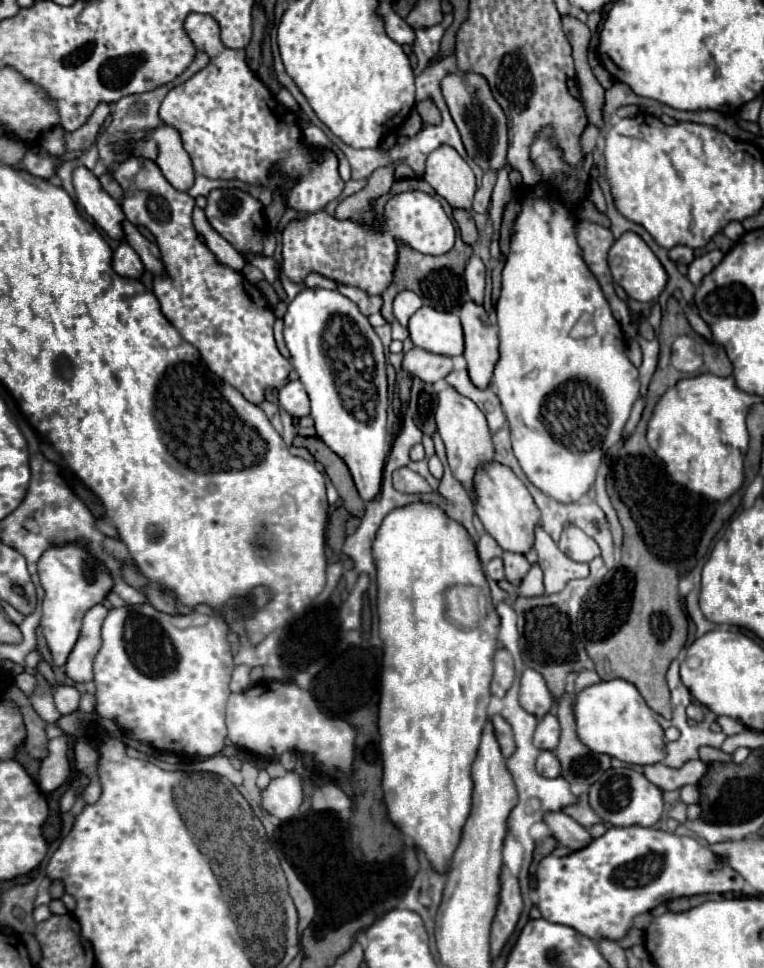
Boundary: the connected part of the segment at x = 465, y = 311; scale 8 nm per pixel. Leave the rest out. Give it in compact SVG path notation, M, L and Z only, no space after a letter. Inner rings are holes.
M473 301L461 307L461 325L465 333L465 351L469 377L475 387L485 389L491 383L495 363L499 359L497 329L491 327L487 311Z

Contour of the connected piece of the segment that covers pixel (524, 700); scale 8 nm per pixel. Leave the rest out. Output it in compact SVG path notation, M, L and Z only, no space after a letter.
M525 669L521 677L519 703L527 713L535 715L537 719L547 715L553 707L553 697L545 685L545 679L533 669Z

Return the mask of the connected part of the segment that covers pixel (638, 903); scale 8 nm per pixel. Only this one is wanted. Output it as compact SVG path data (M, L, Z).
M611 827L605 835L593 839L587 847L573 851L565 857L547 855L537 865L537 887L535 893L539 897L541 917L551 923L561 923L577 929L593 941L599 939L623 939L627 931L633 927L633 917L655 909L659 903L677 897L691 897L699 893L739 893L745 885L745 879L733 871L729 865L721 863L721 871L713 873L717 867L717 855L701 845L693 837L679 837L669 831L653 829L653 827Z

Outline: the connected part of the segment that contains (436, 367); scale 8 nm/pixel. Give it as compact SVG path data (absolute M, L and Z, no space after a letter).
M413 347L409 353L405 353L403 367L425 383L435 383L453 371L453 359L447 355L435 355L421 347Z

